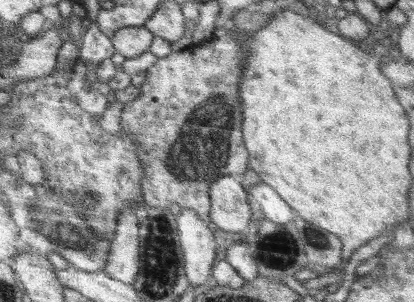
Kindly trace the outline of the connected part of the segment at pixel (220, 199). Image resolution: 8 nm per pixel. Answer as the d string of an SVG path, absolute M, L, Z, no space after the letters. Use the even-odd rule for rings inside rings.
M222 175L209 190L209 219L224 232L243 232L251 224L251 208L247 192L238 176Z

